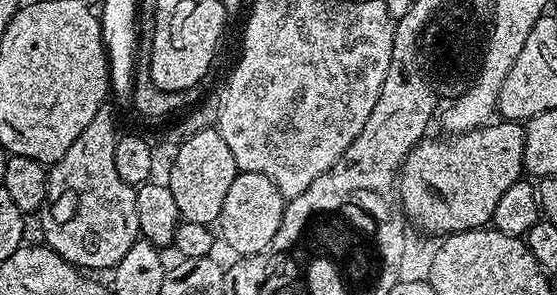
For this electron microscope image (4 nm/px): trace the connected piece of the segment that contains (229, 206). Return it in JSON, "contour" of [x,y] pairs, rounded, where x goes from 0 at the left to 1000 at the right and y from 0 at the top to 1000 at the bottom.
{"contour":[[[427,583],[422,620],[415,620],[415,637],[408,644],[408,675],[400,675],[393,753],[395,814],[399,803],[425,864],[472,851],[487,810],[494,810],[494,783],[501,783],[513,692],[513,671],[506,668],[501,634],[494,634],[479,593]]]}

